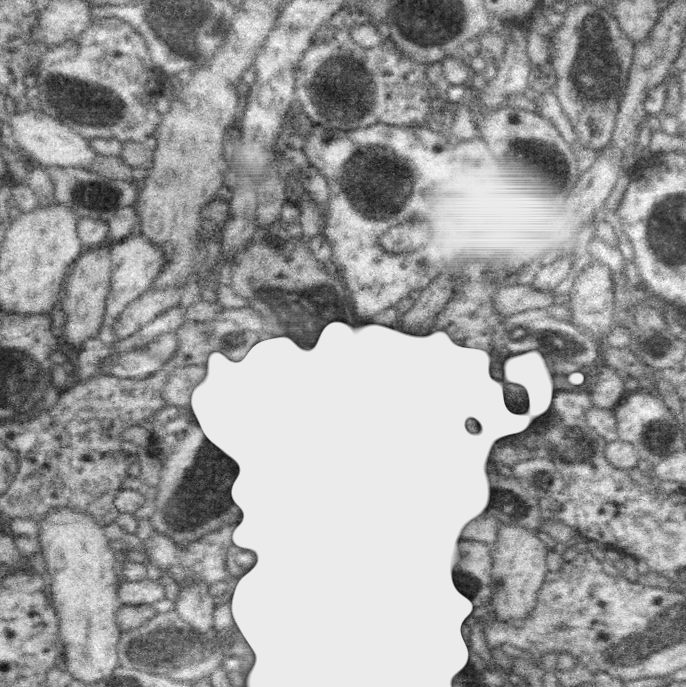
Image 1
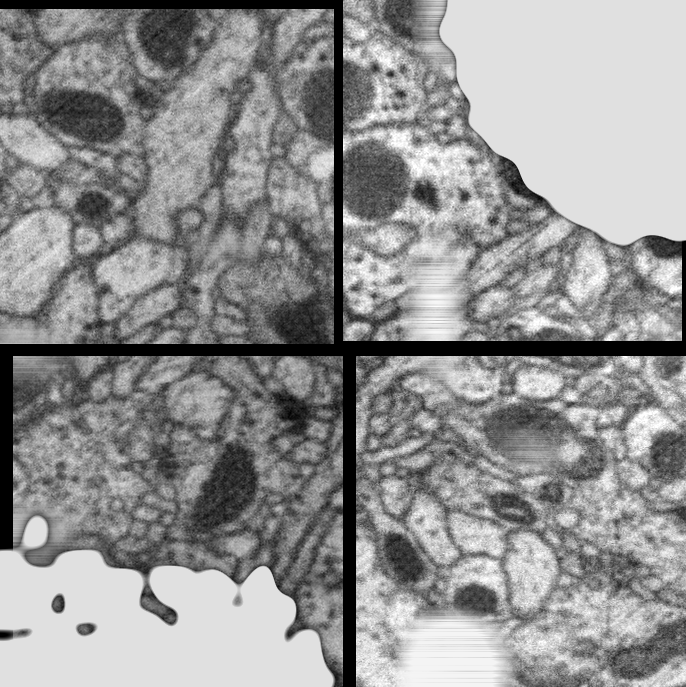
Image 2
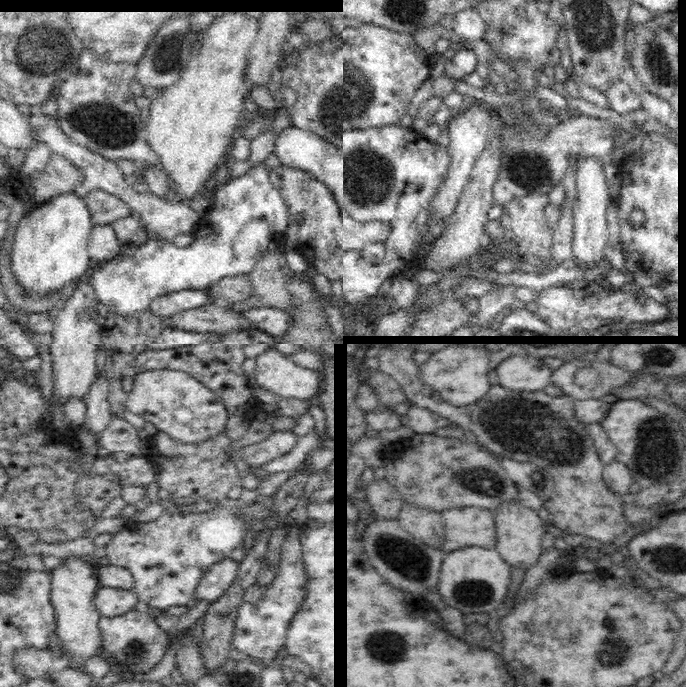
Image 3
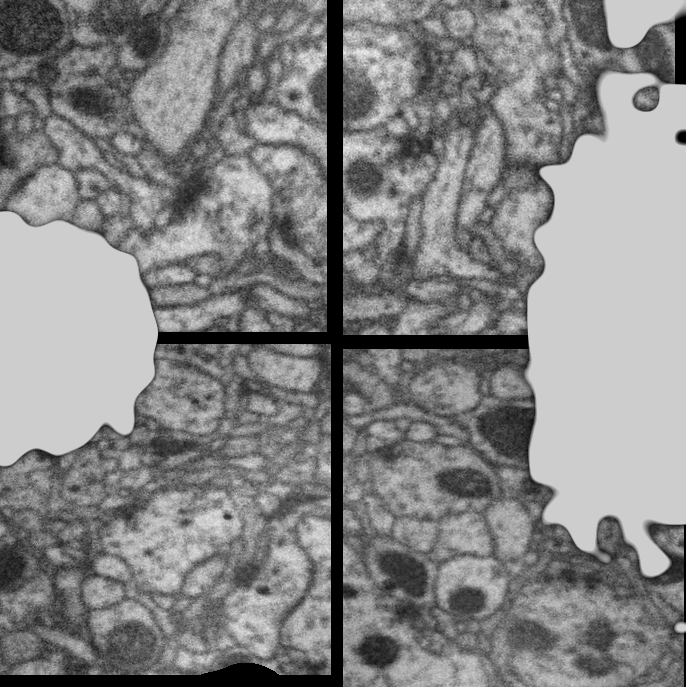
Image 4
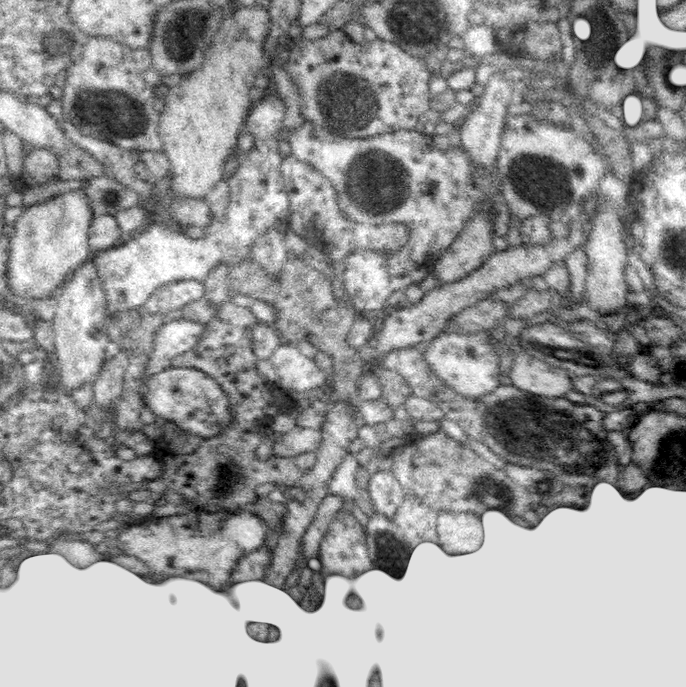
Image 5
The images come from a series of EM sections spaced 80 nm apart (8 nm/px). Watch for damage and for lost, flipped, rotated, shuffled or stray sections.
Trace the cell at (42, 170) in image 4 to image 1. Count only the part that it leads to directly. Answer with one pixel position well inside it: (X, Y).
(30, 277)

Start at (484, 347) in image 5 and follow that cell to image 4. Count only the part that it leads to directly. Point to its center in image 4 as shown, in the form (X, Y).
(449, 388)

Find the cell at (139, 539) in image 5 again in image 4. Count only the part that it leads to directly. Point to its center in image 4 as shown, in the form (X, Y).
(178, 531)

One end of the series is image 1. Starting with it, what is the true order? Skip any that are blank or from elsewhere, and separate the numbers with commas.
1, 2, 5, 3, 4

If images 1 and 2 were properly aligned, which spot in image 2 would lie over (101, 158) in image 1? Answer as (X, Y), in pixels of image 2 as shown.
(91, 166)

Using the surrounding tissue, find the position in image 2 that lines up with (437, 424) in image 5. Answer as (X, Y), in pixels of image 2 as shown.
(444, 440)

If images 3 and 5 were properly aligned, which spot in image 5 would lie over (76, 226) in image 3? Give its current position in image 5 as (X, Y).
(81, 215)

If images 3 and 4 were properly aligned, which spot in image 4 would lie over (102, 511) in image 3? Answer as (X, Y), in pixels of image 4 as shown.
(98, 499)

